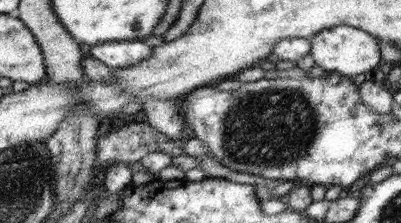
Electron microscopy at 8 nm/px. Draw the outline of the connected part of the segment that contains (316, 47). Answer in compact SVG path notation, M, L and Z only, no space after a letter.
M335 26L315 34L311 38L311 56L316 65L329 72L338 72L344 76L354 77L370 72L382 62L379 38L354 26Z

